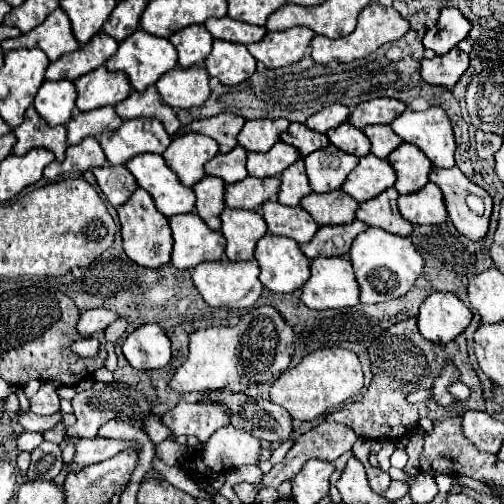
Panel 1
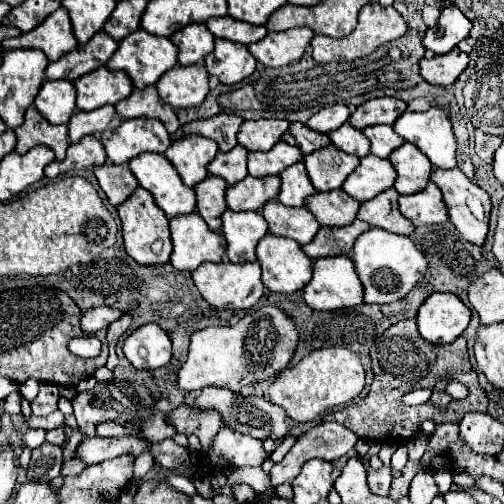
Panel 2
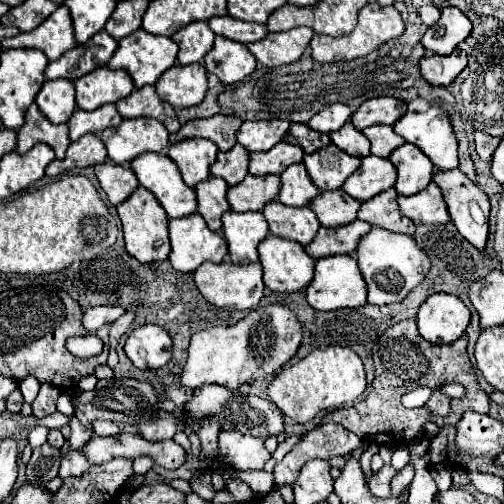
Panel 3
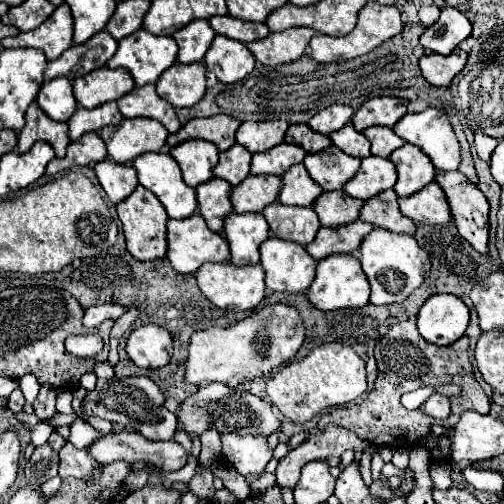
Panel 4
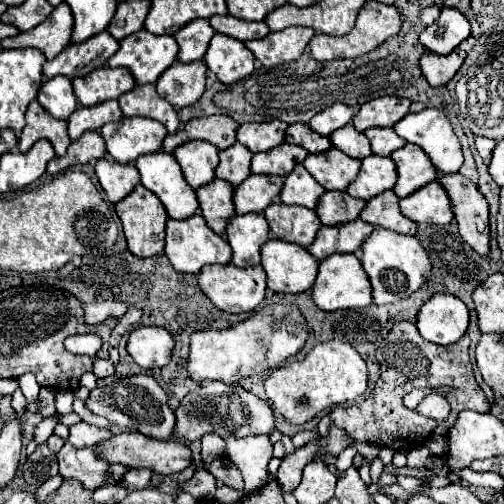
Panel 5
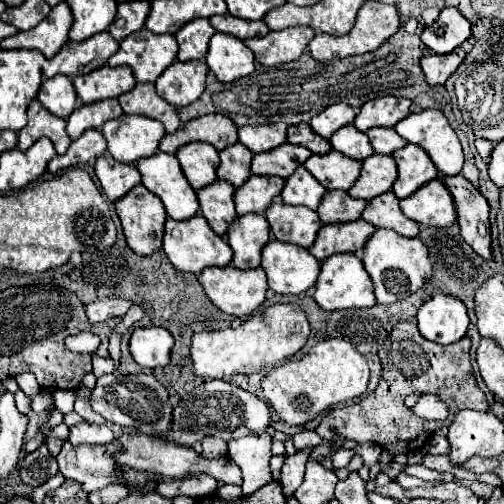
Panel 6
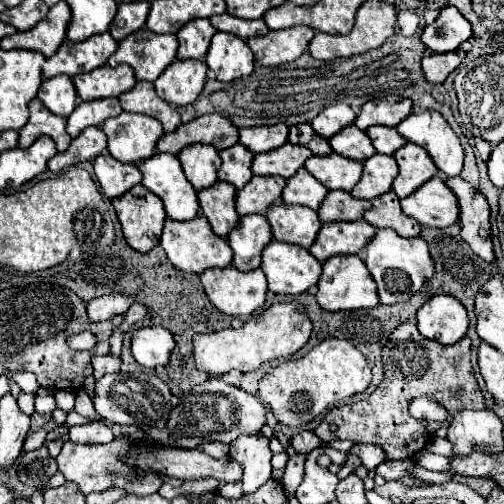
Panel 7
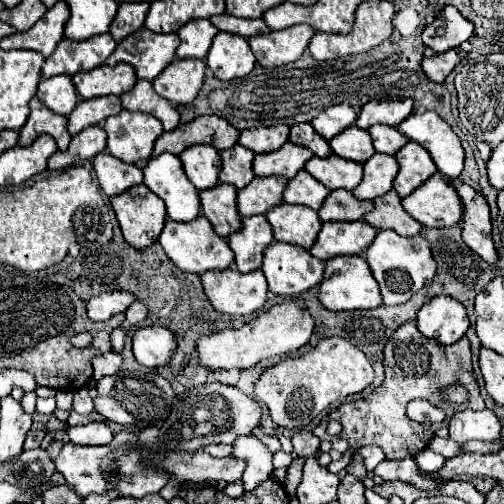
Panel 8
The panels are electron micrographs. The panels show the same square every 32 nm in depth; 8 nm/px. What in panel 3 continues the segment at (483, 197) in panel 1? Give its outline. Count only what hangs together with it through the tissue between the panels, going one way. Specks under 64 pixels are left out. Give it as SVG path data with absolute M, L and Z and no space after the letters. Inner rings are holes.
M458 168L456 170L446 170L446 172L434 172L432 182L436 182L442 192L444 192L444 200L448 204L448 212L450 218L456 226L456 230L478 250L486 248L486 240L488 240L488 212L490 212L490 202L488 196L474 184L470 182Z

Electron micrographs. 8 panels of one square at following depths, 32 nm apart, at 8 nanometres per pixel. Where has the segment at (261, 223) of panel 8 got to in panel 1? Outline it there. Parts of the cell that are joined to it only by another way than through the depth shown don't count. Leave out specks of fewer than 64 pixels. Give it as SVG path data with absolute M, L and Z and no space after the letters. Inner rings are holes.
M226 208L220 218L222 218L222 234L226 238L226 256L228 256L228 260L230 262L254 260L254 246L268 232L264 218L254 210L232 210L232 208Z

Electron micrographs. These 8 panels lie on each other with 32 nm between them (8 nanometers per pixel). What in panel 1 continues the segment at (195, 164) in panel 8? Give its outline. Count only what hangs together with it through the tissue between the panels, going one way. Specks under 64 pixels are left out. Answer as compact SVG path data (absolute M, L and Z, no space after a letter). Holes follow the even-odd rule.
M184 134L172 140L168 150L162 154L168 166L178 174L180 182L194 186L206 176L204 164L218 154L218 144L202 134Z

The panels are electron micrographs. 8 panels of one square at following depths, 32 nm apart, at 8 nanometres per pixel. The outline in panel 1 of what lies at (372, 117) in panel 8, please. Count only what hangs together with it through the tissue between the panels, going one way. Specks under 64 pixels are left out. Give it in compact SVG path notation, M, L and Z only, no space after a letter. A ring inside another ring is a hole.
M374 98L354 108L348 122L356 128L364 128L370 124L392 124L402 112L406 110L406 104L394 98Z

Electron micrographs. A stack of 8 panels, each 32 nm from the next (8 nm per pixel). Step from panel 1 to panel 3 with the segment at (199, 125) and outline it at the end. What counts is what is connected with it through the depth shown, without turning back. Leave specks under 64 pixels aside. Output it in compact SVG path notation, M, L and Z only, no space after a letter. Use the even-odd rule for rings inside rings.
M216 114L204 120L190 120L176 134L170 134L170 144L176 144L184 138L206 138L216 142L220 150L230 150L236 144L236 132L240 124L240 118L226 114Z

